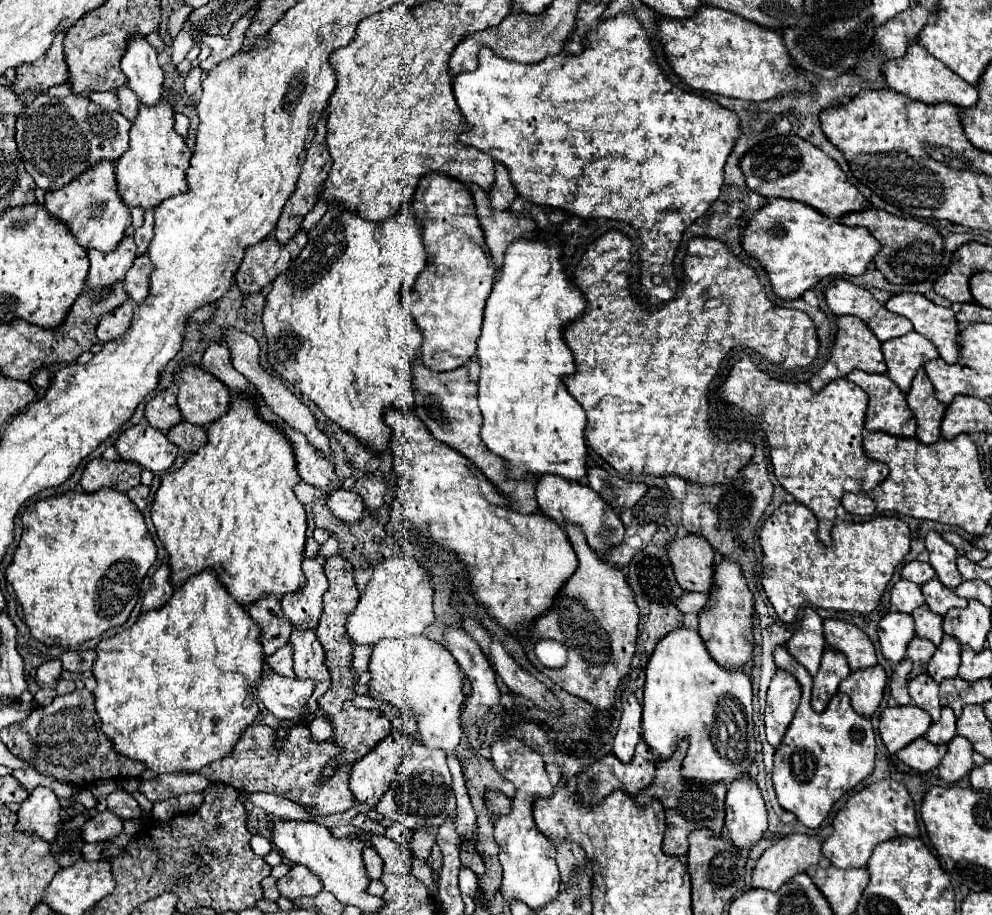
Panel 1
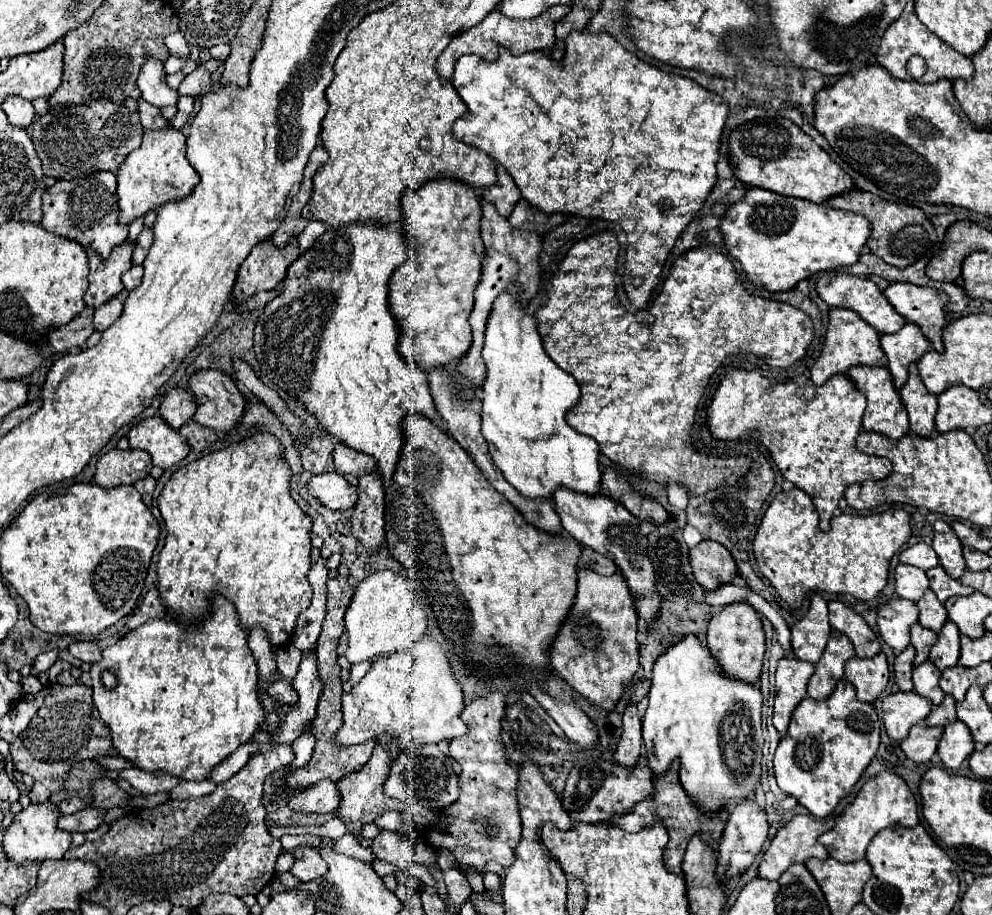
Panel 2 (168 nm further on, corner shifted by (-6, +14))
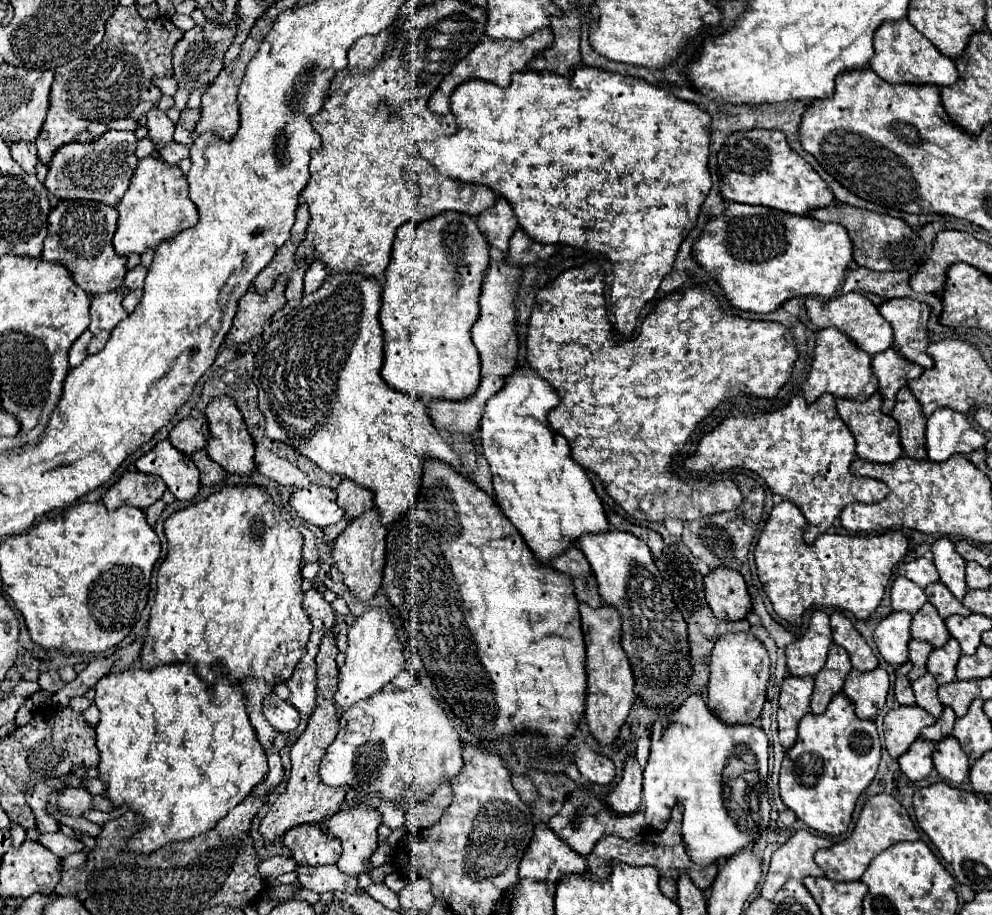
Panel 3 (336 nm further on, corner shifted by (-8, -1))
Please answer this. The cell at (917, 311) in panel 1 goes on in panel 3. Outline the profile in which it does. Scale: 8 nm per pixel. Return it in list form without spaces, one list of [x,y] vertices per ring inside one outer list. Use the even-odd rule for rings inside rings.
[[[892,298],[880,306],[880,314],[892,324],[894,346],[900,354],[922,368],[932,368],[934,360],[926,354],[930,344],[926,328],[930,320],[928,304],[912,298]]]

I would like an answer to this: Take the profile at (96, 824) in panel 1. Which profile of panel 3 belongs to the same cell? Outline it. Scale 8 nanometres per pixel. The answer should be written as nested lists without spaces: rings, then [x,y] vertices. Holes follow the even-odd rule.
[[[54,832],[54,834],[42,834],[38,838],[40,844],[44,844],[52,854],[60,856],[60,858],[66,858],[70,852],[80,852],[84,850],[84,844],[76,838],[70,838],[70,836],[64,836],[62,832]]]

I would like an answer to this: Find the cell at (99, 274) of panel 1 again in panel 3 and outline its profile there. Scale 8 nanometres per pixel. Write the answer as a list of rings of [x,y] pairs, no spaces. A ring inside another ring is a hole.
[[[118,288],[116,292],[104,294],[104,296],[92,296],[90,306],[90,332],[96,334],[100,330],[114,330],[114,326],[128,316],[128,312],[122,308],[122,298],[128,294],[126,288]]]

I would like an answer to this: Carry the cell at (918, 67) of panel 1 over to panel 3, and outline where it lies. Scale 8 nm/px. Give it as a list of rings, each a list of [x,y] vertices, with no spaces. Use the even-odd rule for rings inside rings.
[[[908,20],[882,24],[874,34],[876,56],[870,62],[870,68],[890,84],[934,84],[934,86],[952,86],[958,80],[956,64],[948,56],[942,56],[932,42],[928,42]]]

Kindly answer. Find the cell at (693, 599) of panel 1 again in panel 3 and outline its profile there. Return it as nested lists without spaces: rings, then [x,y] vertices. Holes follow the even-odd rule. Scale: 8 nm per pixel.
[[[840,692],[832,698],[824,714],[818,716],[806,714],[800,720],[798,740],[782,760],[780,798],[810,828],[828,836],[838,836],[848,830],[856,800],[866,790],[866,786],[874,780],[878,764],[880,764],[880,738],[876,732],[876,724],[872,720],[858,718],[854,712],[854,704],[848,700],[848,696]]]

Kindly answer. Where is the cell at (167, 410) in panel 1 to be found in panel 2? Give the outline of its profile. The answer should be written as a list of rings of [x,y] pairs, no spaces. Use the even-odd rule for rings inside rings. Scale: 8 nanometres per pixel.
[[[172,389],[160,405],[160,415],[172,429],[180,429],[186,421],[194,417],[196,407],[198,405],[192,393],[184,389]]]

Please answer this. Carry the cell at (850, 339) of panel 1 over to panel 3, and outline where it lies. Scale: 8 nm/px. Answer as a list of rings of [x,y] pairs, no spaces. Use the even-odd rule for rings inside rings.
[[[836,328],[820,330],[812,370],[808,380],[802,384],[802,392],[806,402],[816,402],[824,392],[834,394],[836,398],[868,400],[874,392],[878,392],[878,380],[876,376],[872,376],[872,356],[858,348],[844,332]]]

